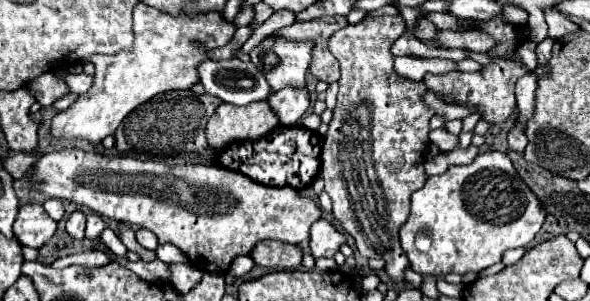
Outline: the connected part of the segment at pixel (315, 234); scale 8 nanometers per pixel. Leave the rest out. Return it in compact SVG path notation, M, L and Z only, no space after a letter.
M317 220L311 226L311 238L309 238L309 248L313 258L323 258L323 256L335 256L339 252L339 246L345 242L345 236L337 232L327 220Z

